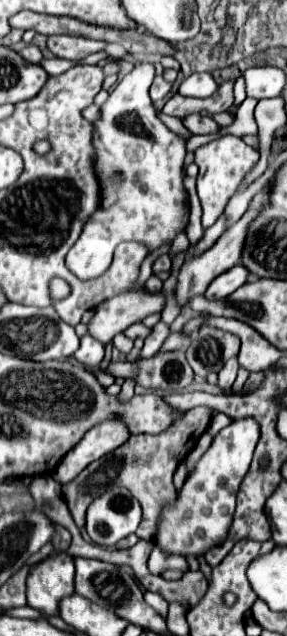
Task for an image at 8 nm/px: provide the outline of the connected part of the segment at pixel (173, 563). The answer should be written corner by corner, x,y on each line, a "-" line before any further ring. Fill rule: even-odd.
154,545
152,555
148,559
148,569
152,575
162,575
162,571
168,569
182,569
188,571
188,561
184,557
176,557
176,555
166,555
158,545

